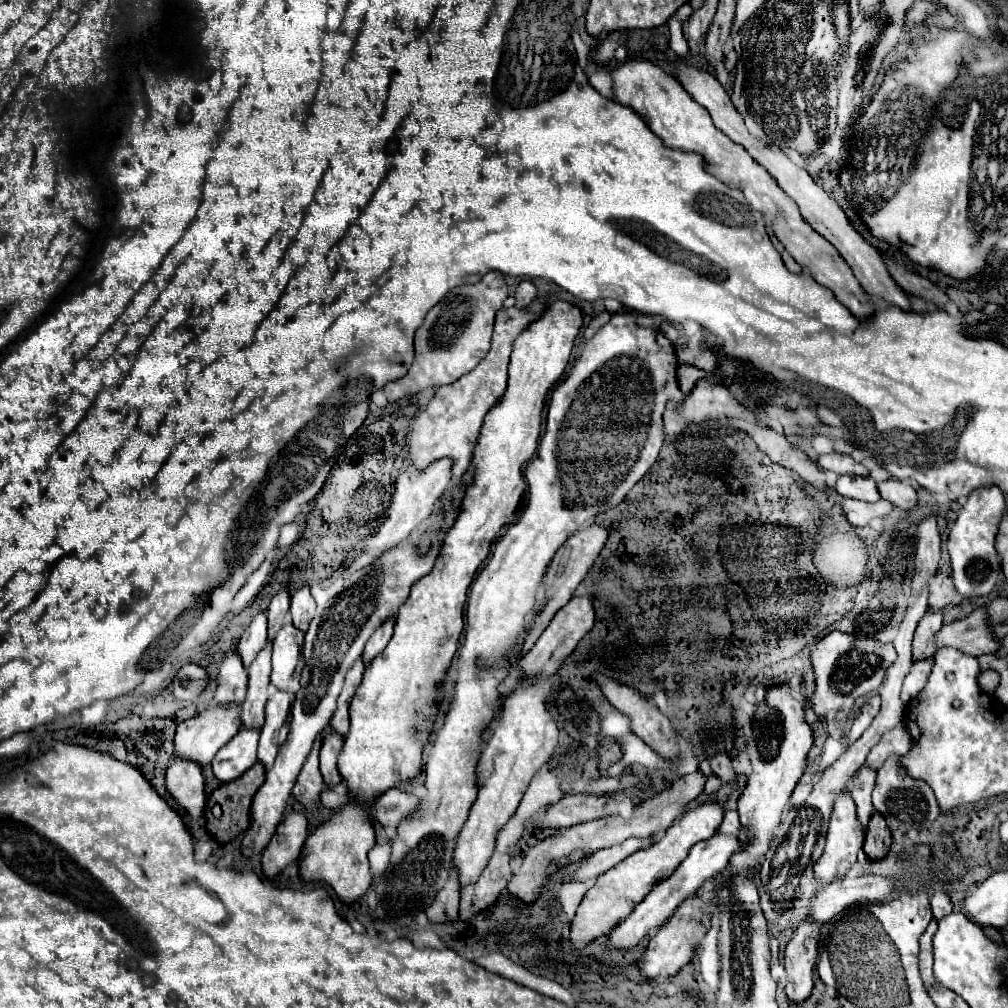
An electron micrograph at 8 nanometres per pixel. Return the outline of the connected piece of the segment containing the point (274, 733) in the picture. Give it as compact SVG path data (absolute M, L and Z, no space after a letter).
M276 690L266 704L266 722L262 726L262 736L258 744L258 760L270 768L278 754L278 748L286 742L290 732L290 708L294 702L292 692Z

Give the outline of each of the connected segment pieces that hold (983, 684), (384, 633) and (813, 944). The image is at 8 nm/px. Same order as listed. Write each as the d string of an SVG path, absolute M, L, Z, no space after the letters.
M994 670L982 672L978 677L978 683L983 692L993 693L999 685L1000 676Z
M394 616L390 620L386 620L386 624L378 626L374 630L374 634L370 636L370 640L366 642L366 648L364 648L364 654L362 654L366 662L372 662L372 658L378 656L386 648L386 644L392 638L392 632L394 632Z
M802 922L784 952L786 968L786 996L792 1004L802 1004L814 988L814 964L818 958L820 926L814 922Z

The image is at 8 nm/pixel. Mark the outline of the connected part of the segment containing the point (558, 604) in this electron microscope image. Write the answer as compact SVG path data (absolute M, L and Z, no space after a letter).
M592 524L592 526L576 532L574 536L570 536L570 540L566 540L566 544L562 544L562 548L556 552L556 556L554 556L554 560L552 560L552 564L548 568L548 578L544 580L544 586L546 586L544 602L546 602L546 606L542 608L542 612L538 612L532 628L528 630L528 636L526 636L524 646L522 646L524 654L536 644L536 640L546 630L546 626L550 624L550 620L554 618L554 614L574 596L574 590L584 580L584 576L590 572L590 568L596 562L600 550L604 548L606 540L608 540L608 526L604 526L604 524Z

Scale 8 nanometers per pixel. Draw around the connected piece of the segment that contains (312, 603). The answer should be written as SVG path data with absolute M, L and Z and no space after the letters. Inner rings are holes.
M308 586L298 588L292 594L292 604L290 604L290 614L292 614L294 626L300 630L308 630L308 624L314 616L314 610L316 610L316 600L312 598L310 588Z

